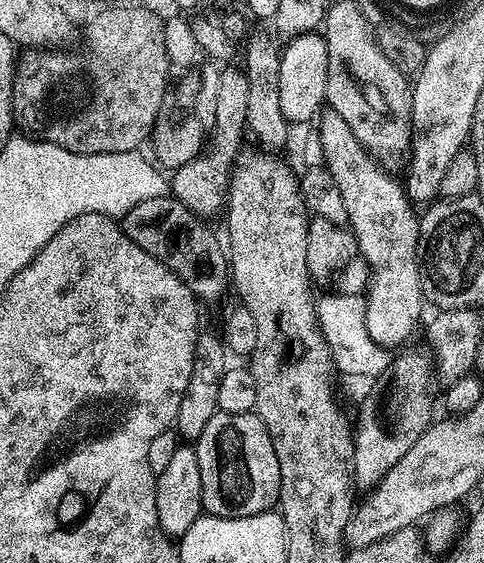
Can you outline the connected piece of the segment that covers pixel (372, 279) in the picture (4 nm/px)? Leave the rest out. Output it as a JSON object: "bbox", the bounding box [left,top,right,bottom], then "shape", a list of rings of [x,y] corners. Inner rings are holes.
{"bbox":[315,110,423,350],"shape":[[[332,110],[322,111],[316,124],[315,140],[323,167],[329,171],[331,178],[335,178],[339,194],[343,194],[348,227],[357,239],[360,259],[365,259],[369,267],[367,287],[363,292],[367,334],[386,350],[400,349],[406,343],[404,340],[416,330],[423,305],[417,250],[417,239],[421,233],[418,213],[413,213],[414,205],[406,196],[404,187],[389,177],[392,175],[373,159],[339,114]]]}

